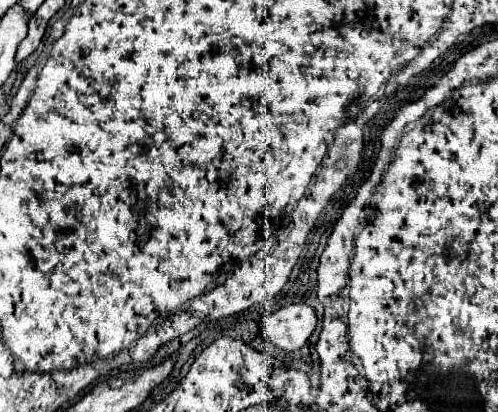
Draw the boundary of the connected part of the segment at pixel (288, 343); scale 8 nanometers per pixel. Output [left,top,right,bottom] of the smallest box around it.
[260,304,316,352]

